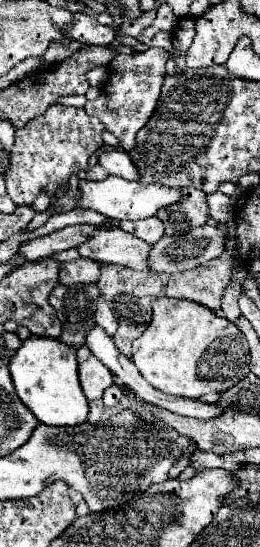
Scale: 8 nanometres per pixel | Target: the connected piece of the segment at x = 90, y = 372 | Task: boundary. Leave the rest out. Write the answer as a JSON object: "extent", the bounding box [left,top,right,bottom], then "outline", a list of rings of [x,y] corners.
{"extent":[77,348,113,400],"outline":[[[77,348],[77,362],[79,362],[79,380],[87,400],[99,400],[103,392],[113,384],[113,374],[103,366],[99,358],[91,354],[89,348]]]}

